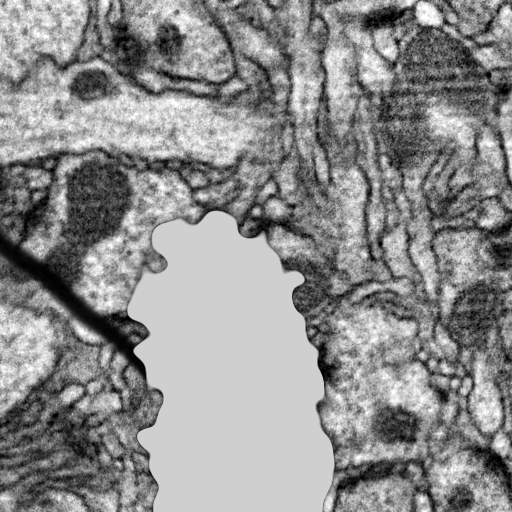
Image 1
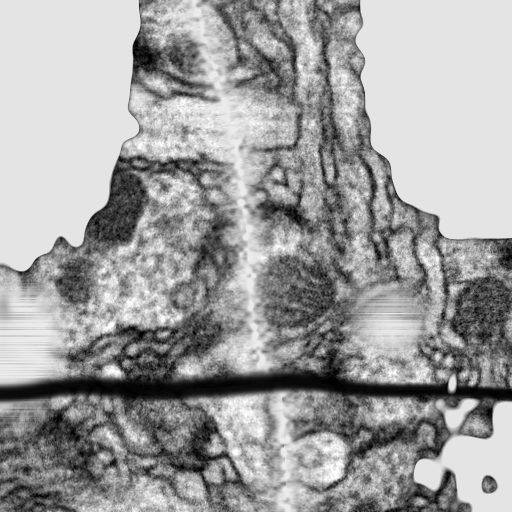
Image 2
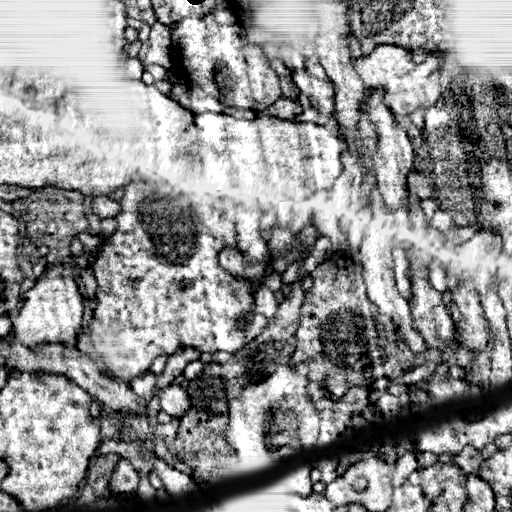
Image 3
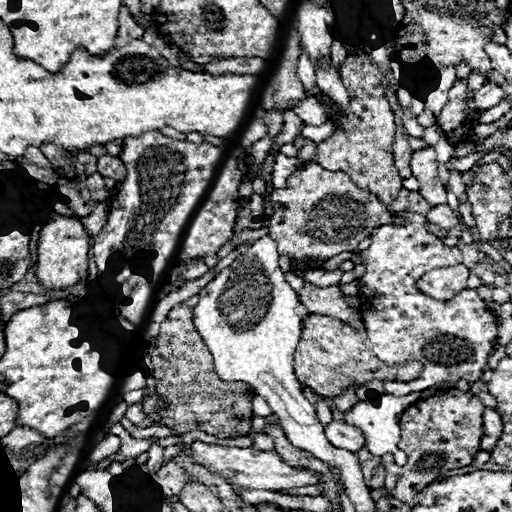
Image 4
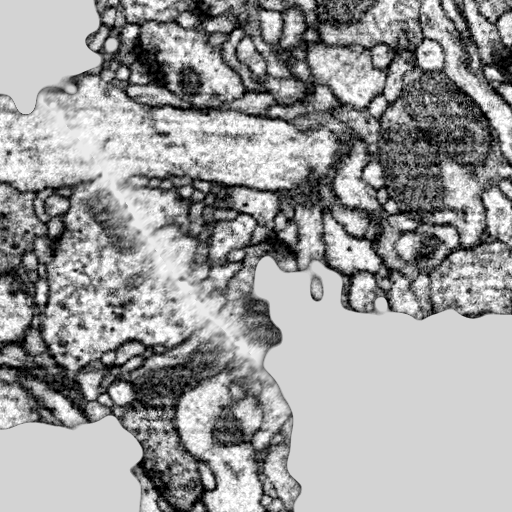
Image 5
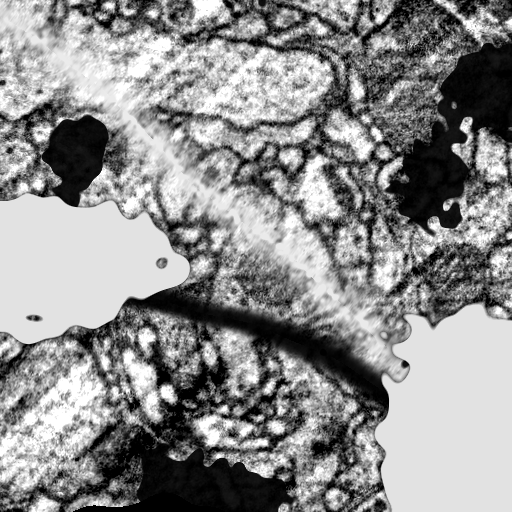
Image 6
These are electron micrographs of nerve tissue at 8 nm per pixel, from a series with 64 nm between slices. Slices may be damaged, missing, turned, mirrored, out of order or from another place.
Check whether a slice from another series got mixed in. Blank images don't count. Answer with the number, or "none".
none

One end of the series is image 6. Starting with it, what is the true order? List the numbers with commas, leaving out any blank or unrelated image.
6, 5, 3, 2, 1, 4

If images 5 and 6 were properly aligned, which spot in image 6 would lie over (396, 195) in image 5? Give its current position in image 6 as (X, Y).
(383, 124)

